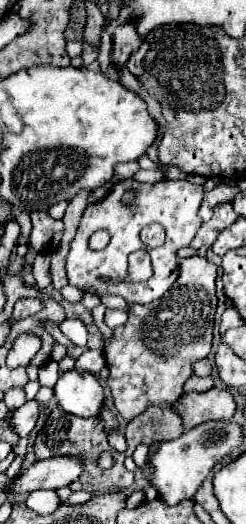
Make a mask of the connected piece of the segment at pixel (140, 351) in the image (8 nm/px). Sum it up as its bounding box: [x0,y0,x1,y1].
[105,257,217,421]

